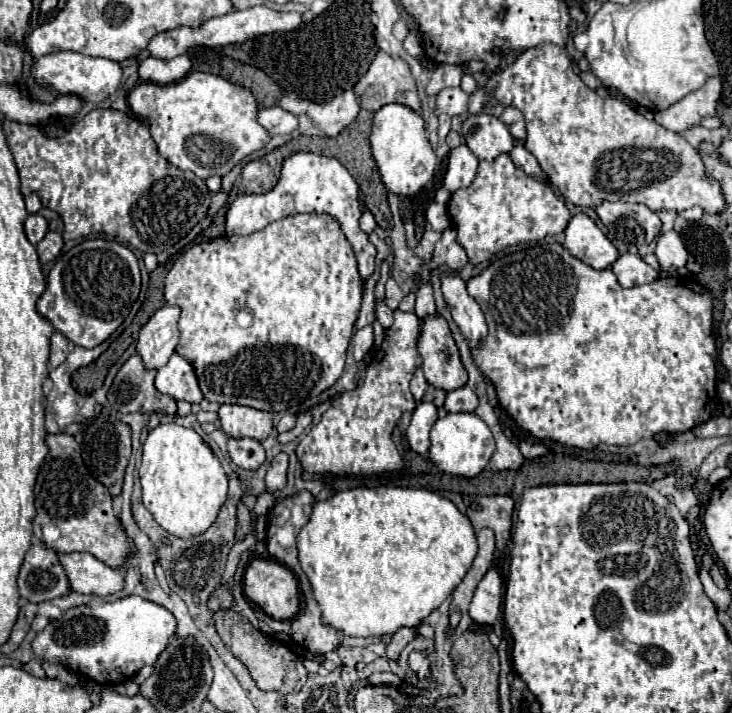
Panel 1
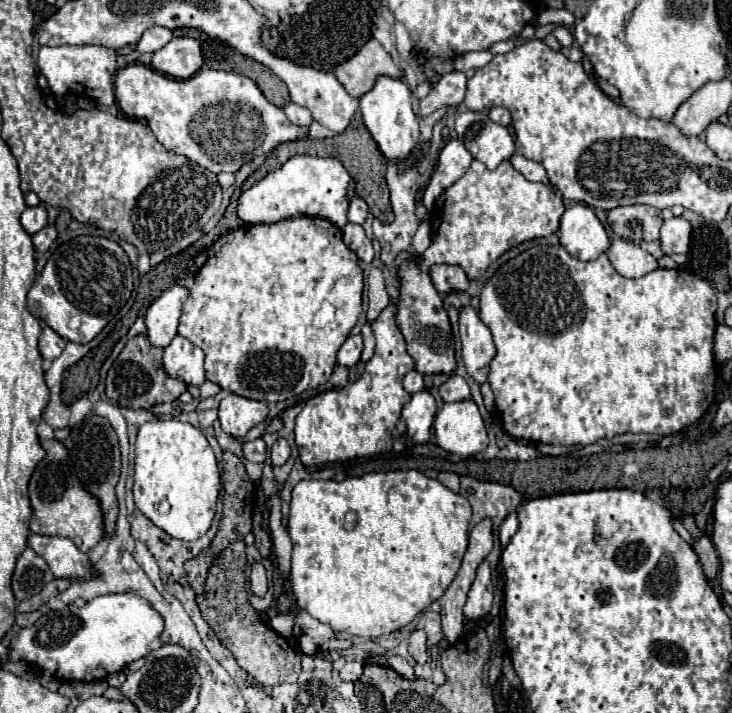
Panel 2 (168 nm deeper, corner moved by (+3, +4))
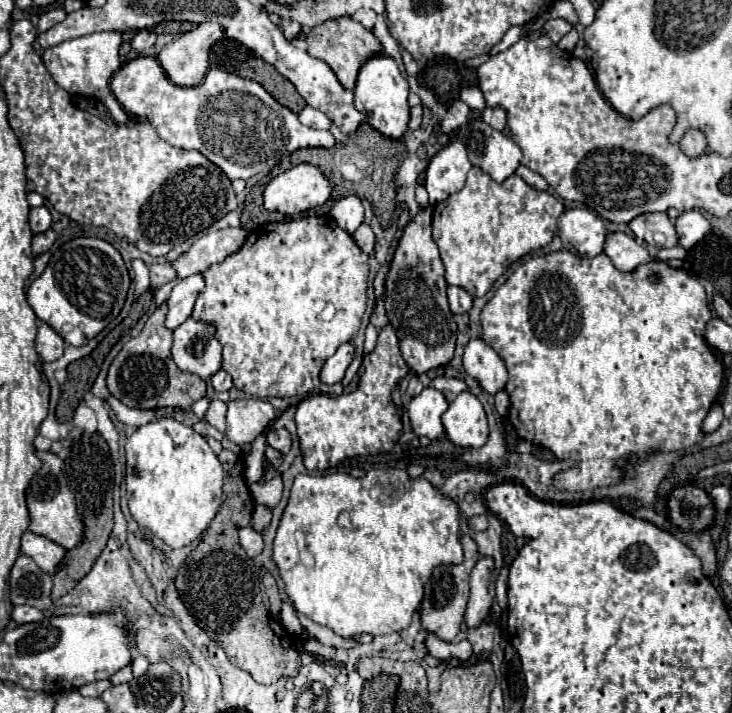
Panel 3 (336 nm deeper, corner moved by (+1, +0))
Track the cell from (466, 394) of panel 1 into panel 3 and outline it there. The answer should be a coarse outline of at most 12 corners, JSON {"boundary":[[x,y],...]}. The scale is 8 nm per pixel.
{"boundary":[[434,378],[432,386],[452,402],[460,392],[466,392],[460,378]]}

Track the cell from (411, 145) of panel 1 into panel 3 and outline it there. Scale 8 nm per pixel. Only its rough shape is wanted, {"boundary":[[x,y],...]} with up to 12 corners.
{"boundary":[[390,56],[362,66],[354,106],[386,138],[404,138],[408,82]]}

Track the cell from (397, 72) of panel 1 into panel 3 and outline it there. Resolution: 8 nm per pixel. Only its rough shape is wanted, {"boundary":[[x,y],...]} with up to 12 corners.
{"boundary":[[352,18],[308,32],[308,54],[346,90],[384,48]]}

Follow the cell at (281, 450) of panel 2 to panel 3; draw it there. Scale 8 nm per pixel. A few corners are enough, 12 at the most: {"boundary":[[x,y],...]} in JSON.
{"boundary":[[268,430],[268,444],[288,454],[292,444],[288,430]]}

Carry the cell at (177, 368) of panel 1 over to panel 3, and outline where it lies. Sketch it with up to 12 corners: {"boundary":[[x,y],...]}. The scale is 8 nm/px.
{"boundary":[[188,318],[174,330],[172,358],[208,380],[220,370],[210,324]]}

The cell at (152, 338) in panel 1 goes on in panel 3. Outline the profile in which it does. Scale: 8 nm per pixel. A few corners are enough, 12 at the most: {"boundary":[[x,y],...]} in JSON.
{"boundary":[[200,274],[174,286],[168,298],[168,330],[190,318],[202,290]]}

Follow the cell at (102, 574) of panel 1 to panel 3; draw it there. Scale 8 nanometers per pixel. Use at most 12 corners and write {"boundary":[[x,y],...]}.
{"boundary":[[26,532],[20,550],[54,574],[66,550],[52,540]]}

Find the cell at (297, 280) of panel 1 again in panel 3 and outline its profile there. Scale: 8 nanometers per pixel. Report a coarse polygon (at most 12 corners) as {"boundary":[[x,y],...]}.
{"boundary":[[324,216],[264,224],[192,318],[258,398],[316,390],[368,256]]}

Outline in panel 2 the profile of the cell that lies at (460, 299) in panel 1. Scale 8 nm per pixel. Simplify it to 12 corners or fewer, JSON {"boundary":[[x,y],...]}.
{"boundary":[[460,310],[462,360],[484,384],[496,356],[478,312]]}

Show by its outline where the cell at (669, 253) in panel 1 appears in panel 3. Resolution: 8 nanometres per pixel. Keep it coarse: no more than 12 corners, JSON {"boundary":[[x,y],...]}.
{"boundary":[[698,210],[676,218],[678,244],[690,250],[710,232],[710,222]]}

